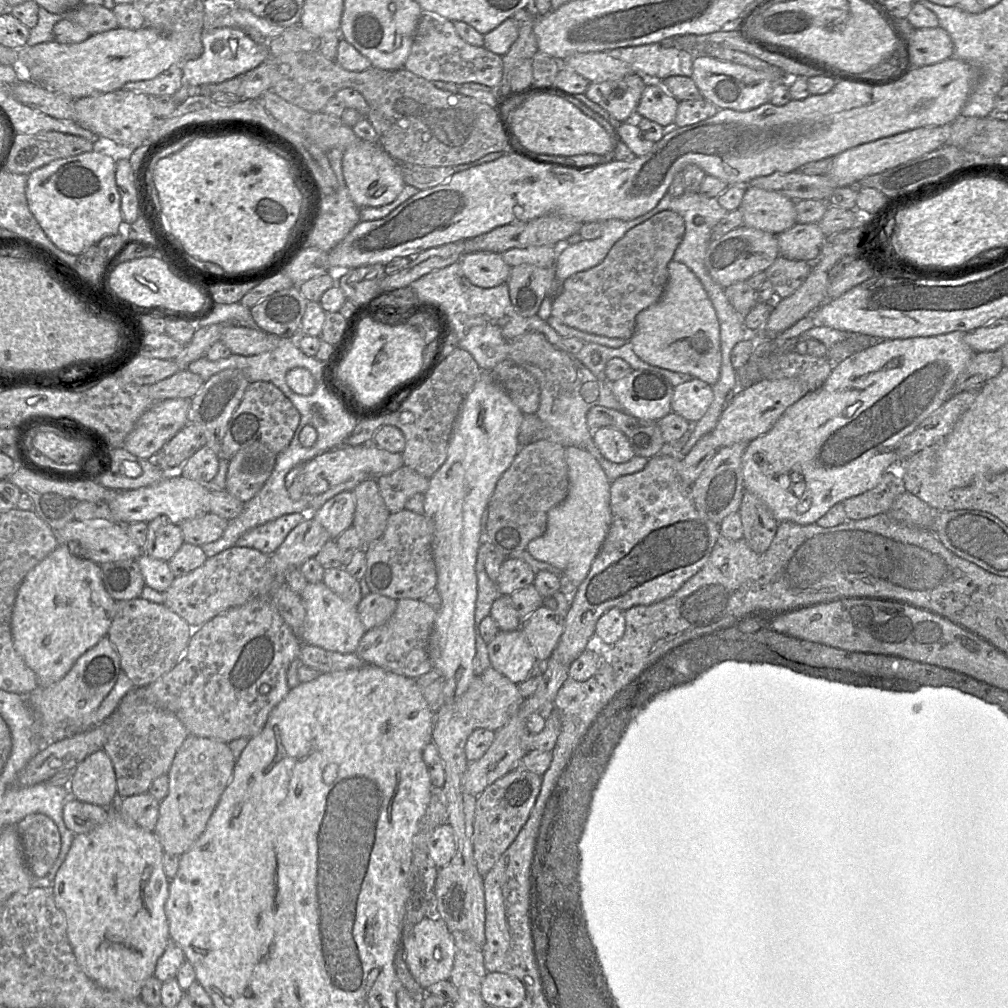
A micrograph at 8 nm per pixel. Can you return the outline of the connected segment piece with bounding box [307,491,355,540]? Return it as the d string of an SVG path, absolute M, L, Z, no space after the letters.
M343 491L326 501L315 513L307 514L314 517L335 540L341 533L352 526L355 513L355 496L353 491Z

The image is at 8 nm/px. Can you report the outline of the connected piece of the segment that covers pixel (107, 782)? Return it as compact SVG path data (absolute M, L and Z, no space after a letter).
M104 749L88 755L75 768L69 783L70 796L101 807L114 807L117 798L116 776Z

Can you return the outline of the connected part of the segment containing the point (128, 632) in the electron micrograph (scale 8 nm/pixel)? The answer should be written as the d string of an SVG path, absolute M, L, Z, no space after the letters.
M138 597L116 602L106 637L119 655L121 671L136 688L153 683L172 669L185 653L192 632L192 627L164 604Z

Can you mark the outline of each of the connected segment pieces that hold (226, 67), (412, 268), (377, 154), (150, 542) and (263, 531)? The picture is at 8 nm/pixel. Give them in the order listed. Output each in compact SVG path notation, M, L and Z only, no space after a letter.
M203 25L202 44L203 52L199 57L186 59L181 63L182 85L202 86L222 83L238 75L246 74L269 57L266 43L258 43L245 31L234 27L222 27L204 32Z
M463 241L429 248L414 257L404 269L386 275L380 282L380 291L386 292L409 286L420 277L453 263L459 262L464 255Z
M359 141L345 149L342 171L350 198L358 208L379 207L393 202L406 185L398 170L398 162L378 143Z
M158 516L148 523L143 553L168 562L184 543L181 527L167 516Z
M306 513L283 515L244 533L236 547L254 548L271 556L283 543L289 532L306 518Z

